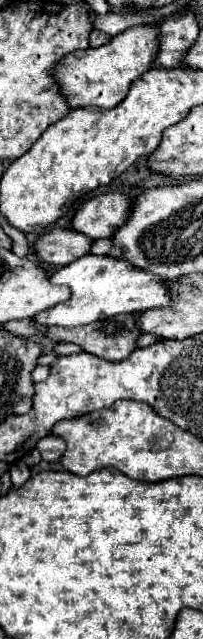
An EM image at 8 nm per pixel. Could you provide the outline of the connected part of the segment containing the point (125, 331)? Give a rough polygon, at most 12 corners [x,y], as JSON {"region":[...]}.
{"region":[[134,314],[76,328],[48,328],[54,342],[74,342],[106,360],[136,350]]}

